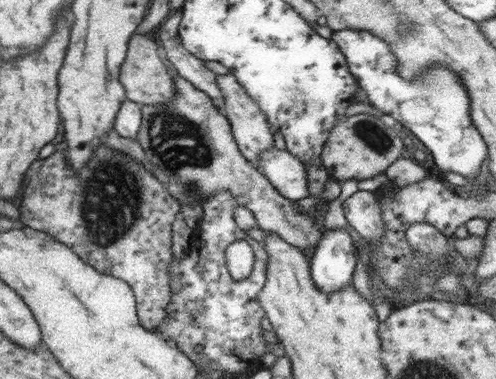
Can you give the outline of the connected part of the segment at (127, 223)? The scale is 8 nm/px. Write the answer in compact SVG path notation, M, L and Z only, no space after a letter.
M105 145L94 150L94 155L90 156L84 169L72 168L73 167L69 164L67 159L66 151L62 149L60 149L60 151L54 151L54 153L52 153L50 157L46 157L46 159L34 161L34 163L30 165L30 169L26 171L26 177L24 177L26 189L22 191L22 201L20 201L20 207L18 207L20 212L19 221L32 229L50 234L54 241L58 241L58 243L62 243L69 249L72 249L72 251L75 251L76 254L81 256L81 258L96 271L106 275L112 275L128 283L132 288L135 300L137 301L137 316L140 325L142 325L144 329L156 331L156 327L159 327L159 325L165 321L165 317L167 316L166 305L168 305L171 300L172 293L169 288L169 265L171 264L171 261L173 261L171 252L171 227L173 221L176 219L176 215L181 211L181 203L170 195L170 192L164 186L164 182L160 178L154 176L150 171L146 171L138 160L119 150L110 149L110 147L106 147Z

